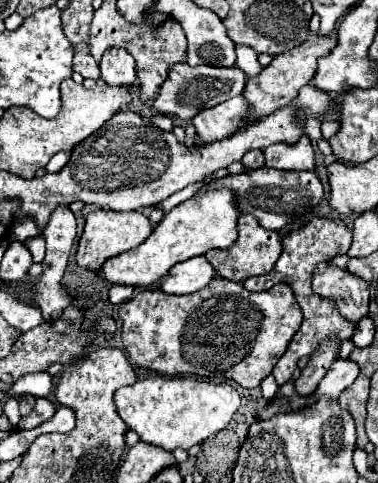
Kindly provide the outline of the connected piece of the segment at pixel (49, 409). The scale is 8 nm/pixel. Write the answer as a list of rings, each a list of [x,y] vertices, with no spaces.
[[[40,397],[40,399],[36,399],[36,409],[32,411],[32,415],[30,415],[30,417],[22,417],[18,427],[22,427],[22,429],[38,427],[40,423],[52,419],[54,413],[56,413],[56,409],[58,409],[58,405],[56,405],[54,401],[50,401],[50,399],[46,399],[46,397]]]

